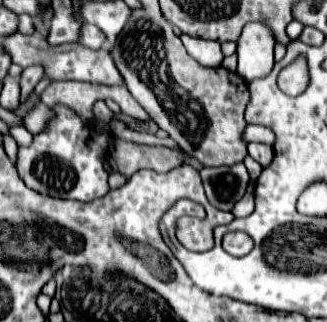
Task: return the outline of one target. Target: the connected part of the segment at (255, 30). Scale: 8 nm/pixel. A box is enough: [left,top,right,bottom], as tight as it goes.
[237,21,276,81]

